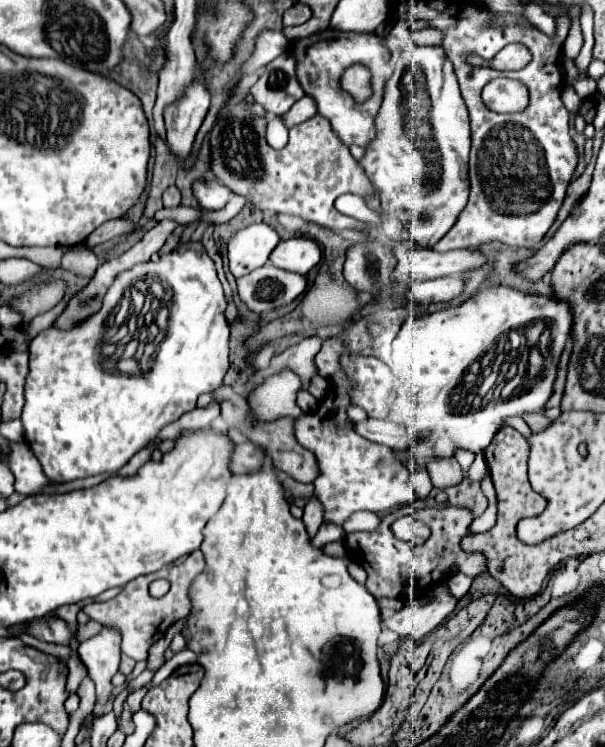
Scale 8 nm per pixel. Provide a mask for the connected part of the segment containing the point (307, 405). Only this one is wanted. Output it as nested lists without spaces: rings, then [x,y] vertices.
[[[301,390],[297,395],[296,403],[304,413],[309,413],[317,409],[319,402],[307,390]]]

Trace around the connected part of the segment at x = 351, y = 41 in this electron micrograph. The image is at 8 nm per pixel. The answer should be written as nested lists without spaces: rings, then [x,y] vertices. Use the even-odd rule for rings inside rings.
[[[324,29],[320,33],[314,33],[304,39],[290,41],[288,45],[288,55],[296,59],[296,75],[298,81],[308,97],[312,97],[318,105],[318,113],[326,117],[332,123],[332,129],[338,133],[344,145],[360,145],[366,147],[370,139],[374,139],[374,115],[380,109],[382,103],[382,87],[384,81],[392,75],[392,67],[386,57],[386,47],[376,35],[356,35],[356,33],[346,33],[338,29]],[[350,65],[364,65],[370,67],[372,81],[370,87],[374,87],[374,95],[366,99],[366,103],[354,103],[346,91],[342,91],[340,85],[340,75],[346,67]]]

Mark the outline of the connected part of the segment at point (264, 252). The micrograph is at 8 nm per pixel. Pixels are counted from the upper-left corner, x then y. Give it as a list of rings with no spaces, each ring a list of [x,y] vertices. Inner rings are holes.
[[[254,223],[238,231],[228,243],[230,273],[238,279],[262,267],[268,261],[272,249],[278,245],[278,241],[278,233],[266,223]]]

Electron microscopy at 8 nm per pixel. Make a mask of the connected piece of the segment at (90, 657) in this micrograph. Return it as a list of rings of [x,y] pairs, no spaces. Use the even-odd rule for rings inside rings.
[[[102,625],[102,631],[92,639],[80,643],[78,655],[88,669],[90,679],[96,683],[96,699],[98,703],[108,701],[112,691],[112,675],[120,665],[120,641],[122,635],[116,627]]]

